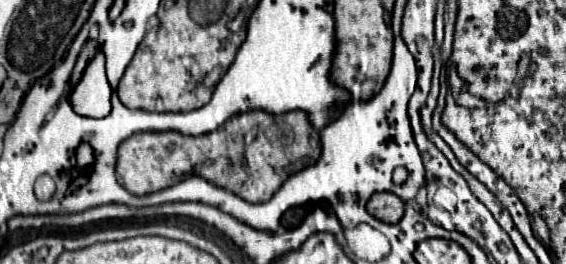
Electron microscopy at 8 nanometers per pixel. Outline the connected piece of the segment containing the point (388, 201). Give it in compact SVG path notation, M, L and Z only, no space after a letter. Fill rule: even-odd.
M378 192L368 200L366 210L382 222L396 224L404 214L404 202L392 192Z

